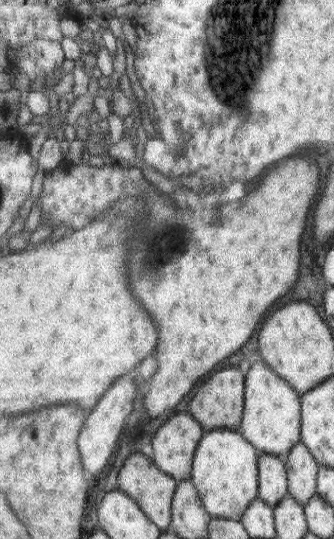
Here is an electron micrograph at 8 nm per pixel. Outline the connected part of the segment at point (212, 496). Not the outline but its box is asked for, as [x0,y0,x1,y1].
[194,429,263,521]

